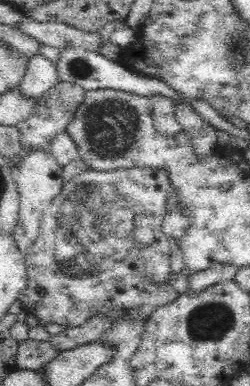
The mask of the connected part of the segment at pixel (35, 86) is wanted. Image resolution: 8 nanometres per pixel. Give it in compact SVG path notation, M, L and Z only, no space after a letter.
M38 54L31 56L27 63L26 75L19 84L19 91L25 99L38 99L54 86L58 85L58 70L56 64Z

